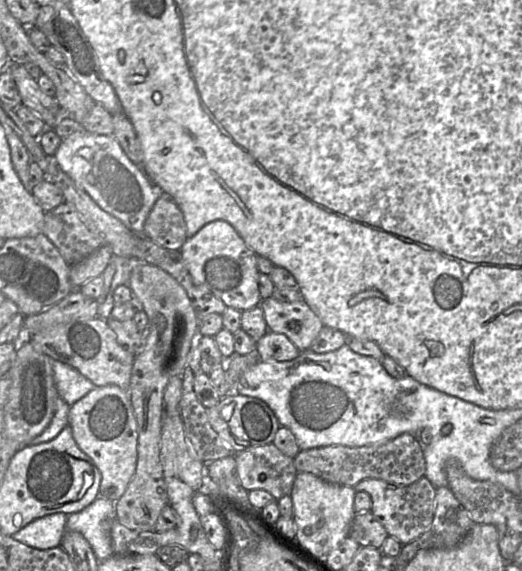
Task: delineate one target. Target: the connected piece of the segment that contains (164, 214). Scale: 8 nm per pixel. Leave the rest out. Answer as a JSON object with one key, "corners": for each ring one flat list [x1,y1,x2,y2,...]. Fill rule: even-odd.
{"corners":[[161,195,144,224,143,235,159,246,180,251,187,240,186,223,178,205,167,195]]}

